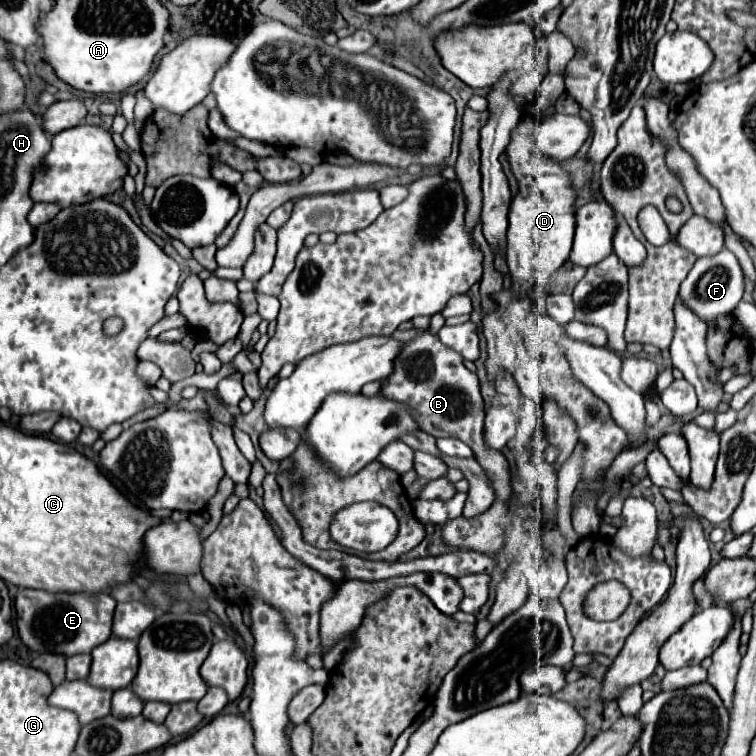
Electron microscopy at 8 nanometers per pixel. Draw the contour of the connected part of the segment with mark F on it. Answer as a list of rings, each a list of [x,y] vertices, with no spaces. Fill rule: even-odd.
[[[726,246],[714,256],[698,258],[694,268],[680,286],[682,302],[704,322],[716,320],[720,314],[730,314],[742,300],[742,294],[744,294],[744,272],[738,264],[738,258]]]

